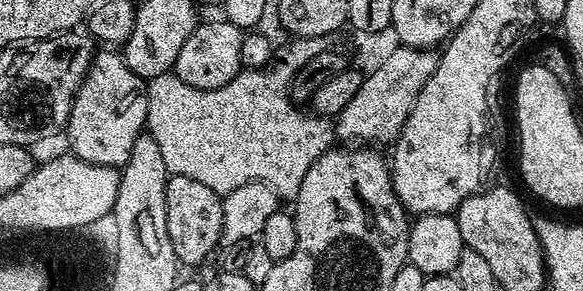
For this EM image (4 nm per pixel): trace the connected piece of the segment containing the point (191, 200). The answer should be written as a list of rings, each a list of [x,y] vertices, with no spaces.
[[[170,175],[166,181],[164,201],[168,217],[168,241],[172,241],[179,264],[202,263],[214,250],[214,254],[219,250],[224,221],[223,196],[208,189],[208,185],[200,185],[200,181],[192,181],[192,177]]]

